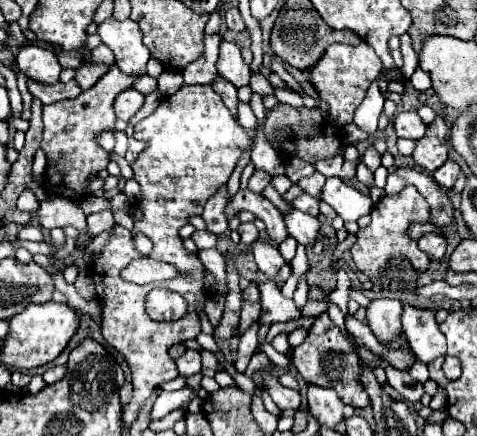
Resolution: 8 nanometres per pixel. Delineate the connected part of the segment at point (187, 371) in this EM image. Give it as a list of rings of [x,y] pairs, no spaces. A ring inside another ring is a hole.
[[[187,350],[179,360],[177,360],[177,370],[179,376],[193,376],[201,370],[201,356],[195,350]]]

